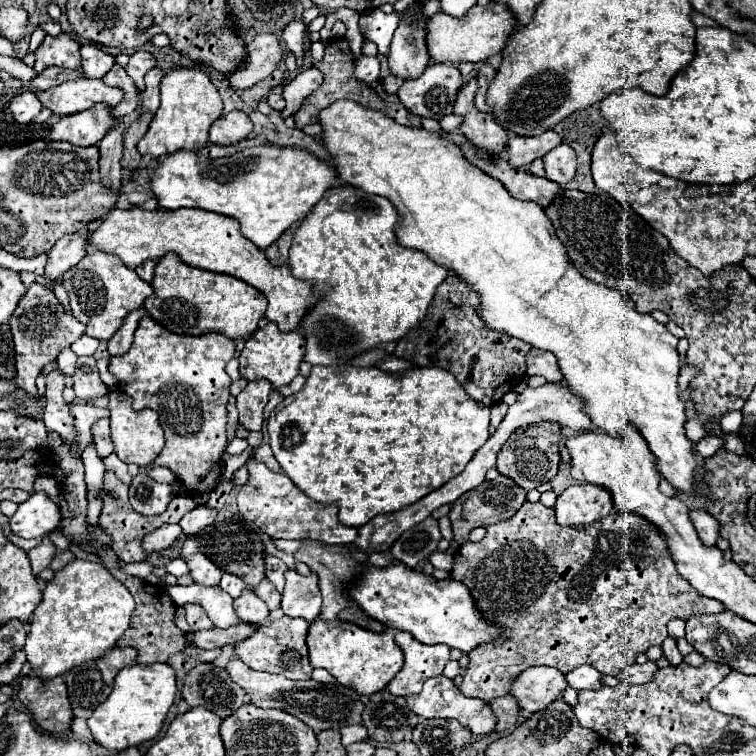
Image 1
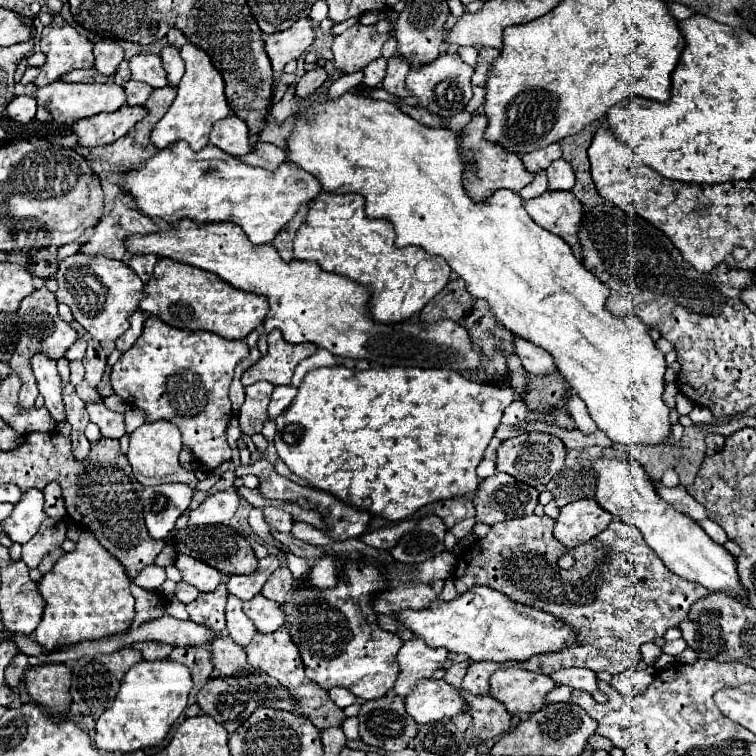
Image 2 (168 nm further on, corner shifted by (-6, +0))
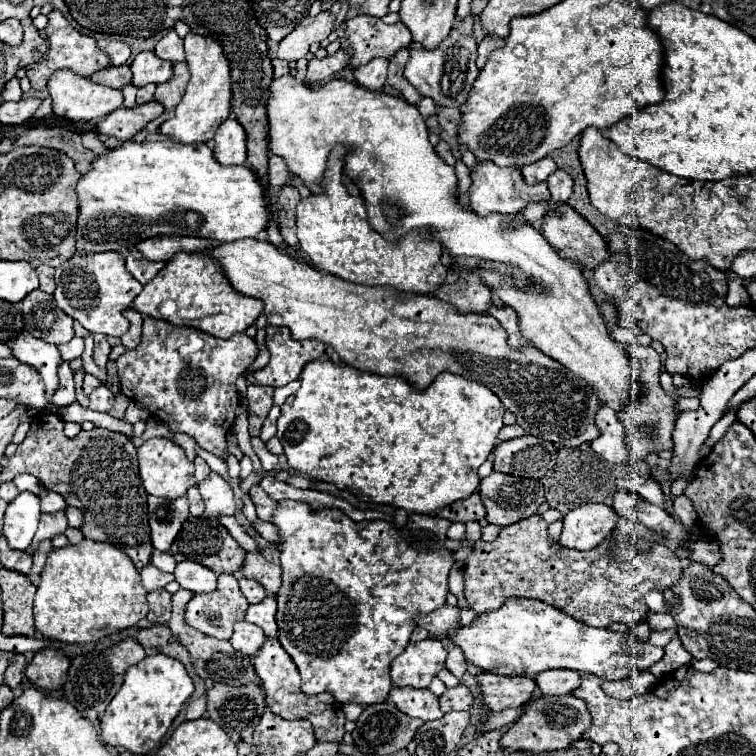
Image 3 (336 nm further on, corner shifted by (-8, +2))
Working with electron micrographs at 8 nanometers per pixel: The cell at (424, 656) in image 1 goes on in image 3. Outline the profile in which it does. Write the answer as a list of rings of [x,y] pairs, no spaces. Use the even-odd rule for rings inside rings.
[[[426,638],[422,642],[412,642],[402,654],[398,654],[390,664],[390,676],[394,686],[408,688],[428,688],[432,678],[444,668],[446,648],[440,640]]]

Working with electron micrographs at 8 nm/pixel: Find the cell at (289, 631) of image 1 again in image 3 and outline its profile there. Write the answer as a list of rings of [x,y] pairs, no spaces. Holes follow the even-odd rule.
[[[268,638],[262,646],[262,652],[254,656],[254,668],[258,678],[262,680],[262,688],[266,692],[266,704],[268,710],[278,714],[284,720],[308,720],[314,726],[314,734],[318,742],[342,742],[344,736],[344,722],[346,716],[340,712],[340,706],[334,704],[334,698],[330,694],[318,694],[318,696],[302,696],[300,690],[300,676],[294,668],[294,662],[286,654],[286,650],[278,644],[278,638]]]

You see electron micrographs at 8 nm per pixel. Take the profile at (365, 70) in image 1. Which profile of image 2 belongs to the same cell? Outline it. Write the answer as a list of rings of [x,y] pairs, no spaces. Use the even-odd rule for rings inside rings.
[[[376,58],[364,68],[364,80],[362,82],[364,82],[364,86],[376,88],[384,80],[384,74],[386,74],[386,60]]]

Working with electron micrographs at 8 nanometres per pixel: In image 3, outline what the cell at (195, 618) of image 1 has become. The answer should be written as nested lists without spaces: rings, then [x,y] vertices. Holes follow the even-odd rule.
[[[220,574],[218,588],[210,594],[196,594],[186,606],[186,624],[206,636],[232,638],[236,622],[244,620],[248,600],[240,592],[234,574]]]

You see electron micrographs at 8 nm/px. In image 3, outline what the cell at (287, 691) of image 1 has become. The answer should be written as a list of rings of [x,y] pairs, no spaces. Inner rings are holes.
[[[180,588],[176,594],[172,594],[172,618],[168,622],[168,628],[172,630],[172,634],[178,638],[178,642],[190,652],[190,660],[194,666],[194,672],[204,678],[204,680],[212,680],[212,682],[222,682],[222,684],[248,684],[248,682],[258,682],[258,676],[254,672],[254,666],[250,664],[250,658],[244,658],[242,652],[234,650],[232,644],[228,640],[218,640],[218,638],[210,638],[194,628],[190,628],[184,622],[184,610],[186,604],[190,602],[194,594],[190,590]]]

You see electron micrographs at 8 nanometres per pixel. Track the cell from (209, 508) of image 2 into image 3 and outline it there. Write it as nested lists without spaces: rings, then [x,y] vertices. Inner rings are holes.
[[[210,472],[198,484],[198,490],[200,490],[202,500],[206,504],[204,516],[222,516],[222,514],[234,514],[236,512],[234,492],[220,474]]]

